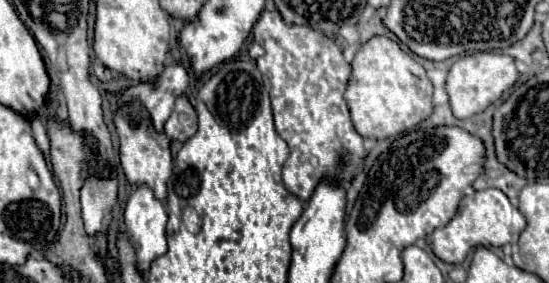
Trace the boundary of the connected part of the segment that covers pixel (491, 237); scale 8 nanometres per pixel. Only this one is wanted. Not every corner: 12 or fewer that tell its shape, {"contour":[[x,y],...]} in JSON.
{"contour":[[497,188],[461,200],[431,234],[439,260],[513,244],[525,218]]}

